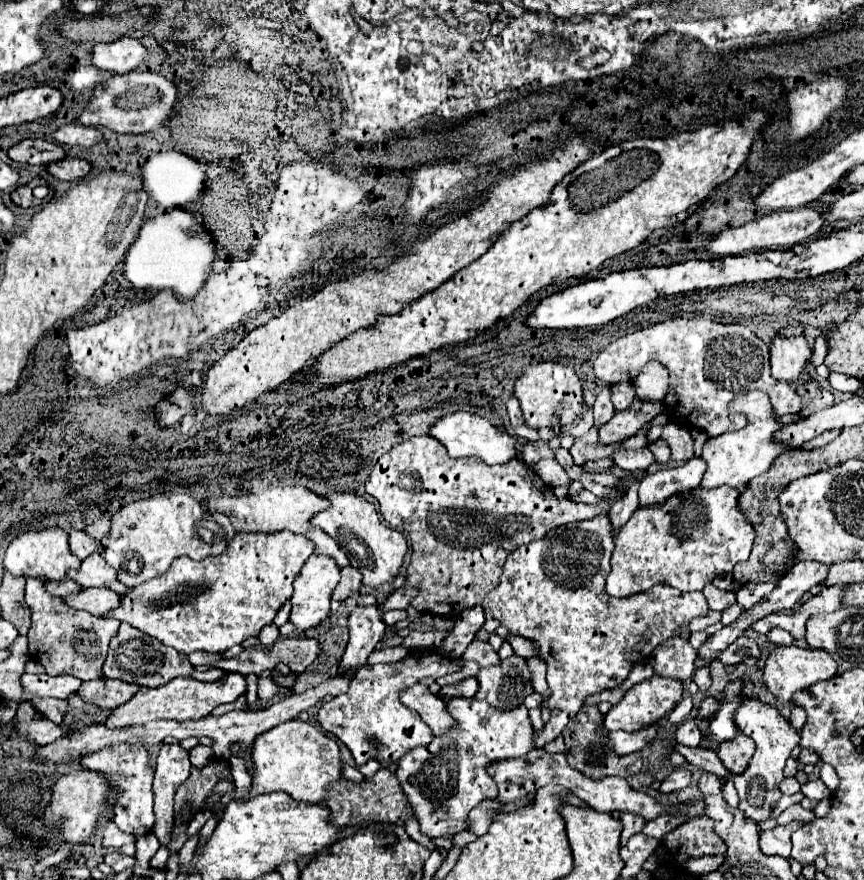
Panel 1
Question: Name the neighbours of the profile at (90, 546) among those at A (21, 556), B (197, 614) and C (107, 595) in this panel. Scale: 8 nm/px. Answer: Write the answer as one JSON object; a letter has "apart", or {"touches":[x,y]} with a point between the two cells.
{"A":{"touches":[71,550]},"B":"apart","C":"apart"}

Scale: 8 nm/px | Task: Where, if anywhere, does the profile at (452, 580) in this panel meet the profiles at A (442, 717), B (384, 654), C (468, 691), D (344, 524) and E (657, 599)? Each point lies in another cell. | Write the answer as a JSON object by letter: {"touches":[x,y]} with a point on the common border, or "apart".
{"A":"apart","B":"apart","C":"apart","D":{"touches":[395,529]},"E":{"touches":[532,541]}}

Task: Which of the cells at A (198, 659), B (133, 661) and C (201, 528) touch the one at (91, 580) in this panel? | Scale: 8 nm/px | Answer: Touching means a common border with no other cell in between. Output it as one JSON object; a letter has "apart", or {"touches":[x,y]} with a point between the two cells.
{"A":"apart","B":"apart","C":{"touches":[110,565]}}

